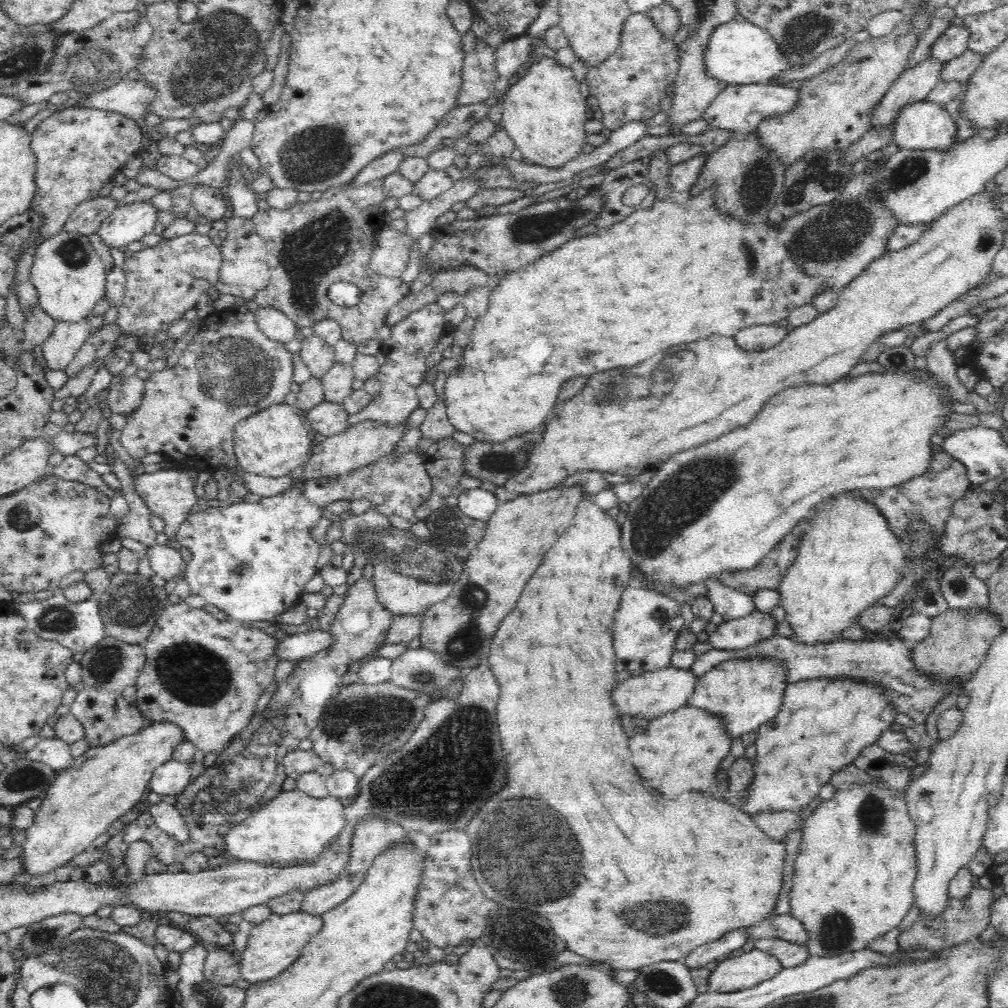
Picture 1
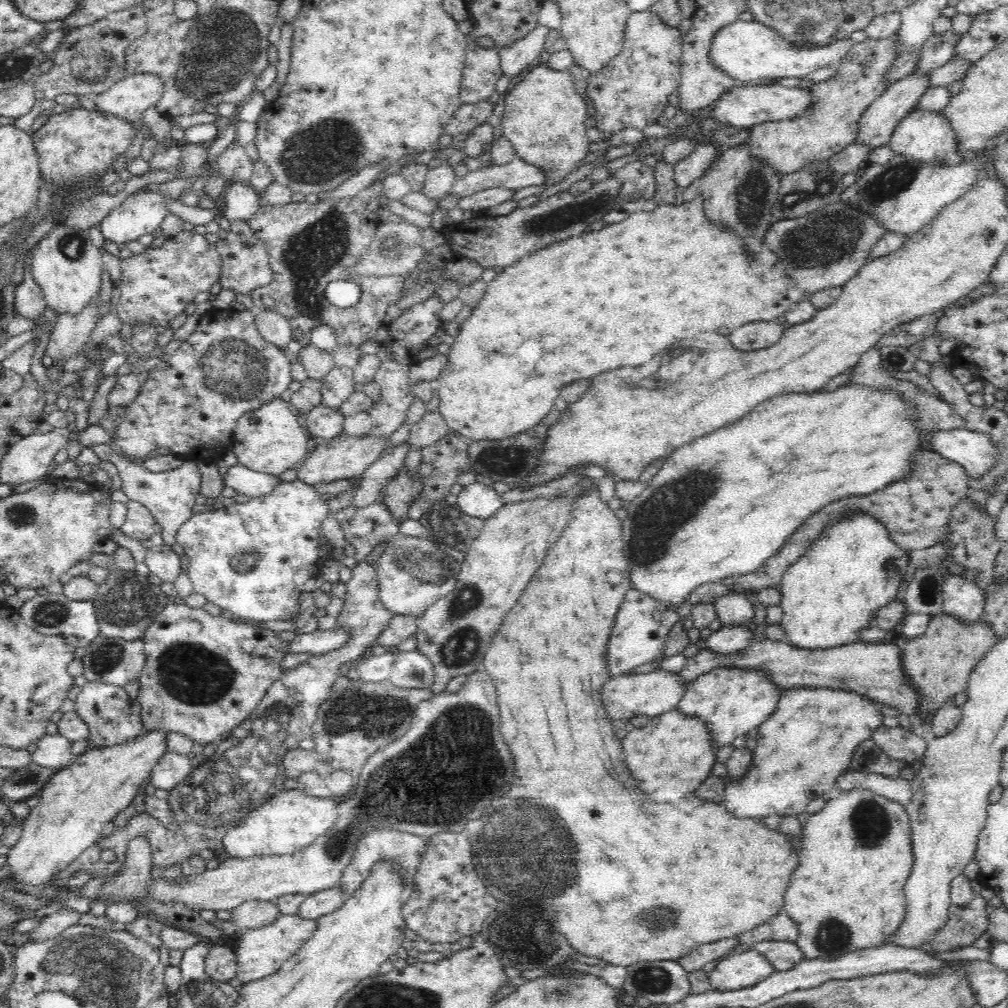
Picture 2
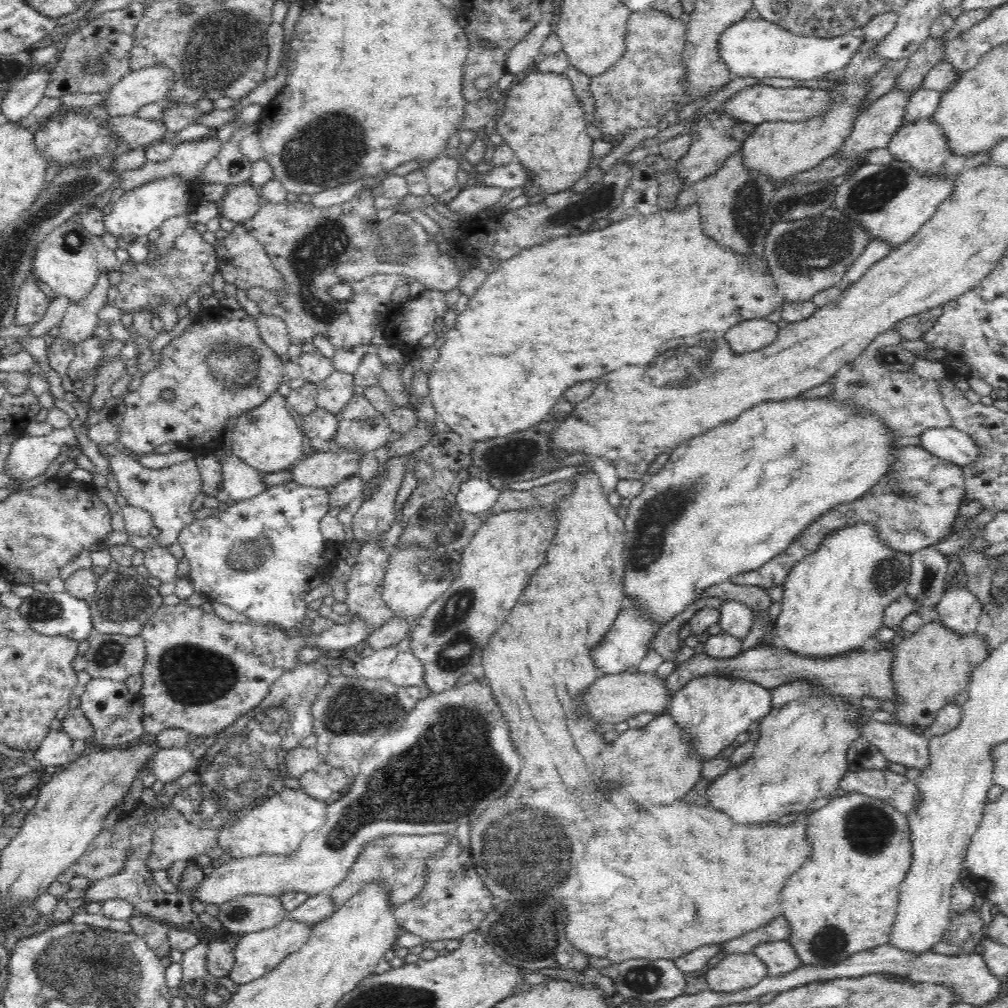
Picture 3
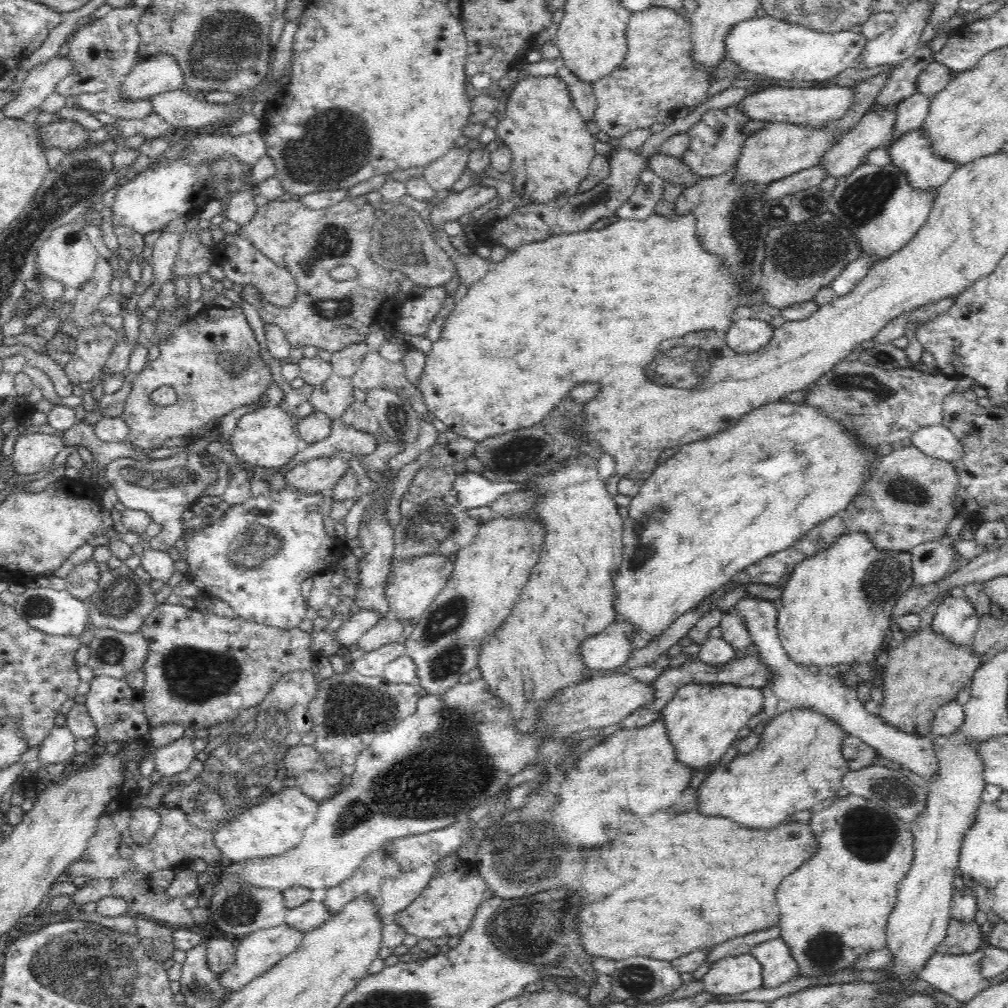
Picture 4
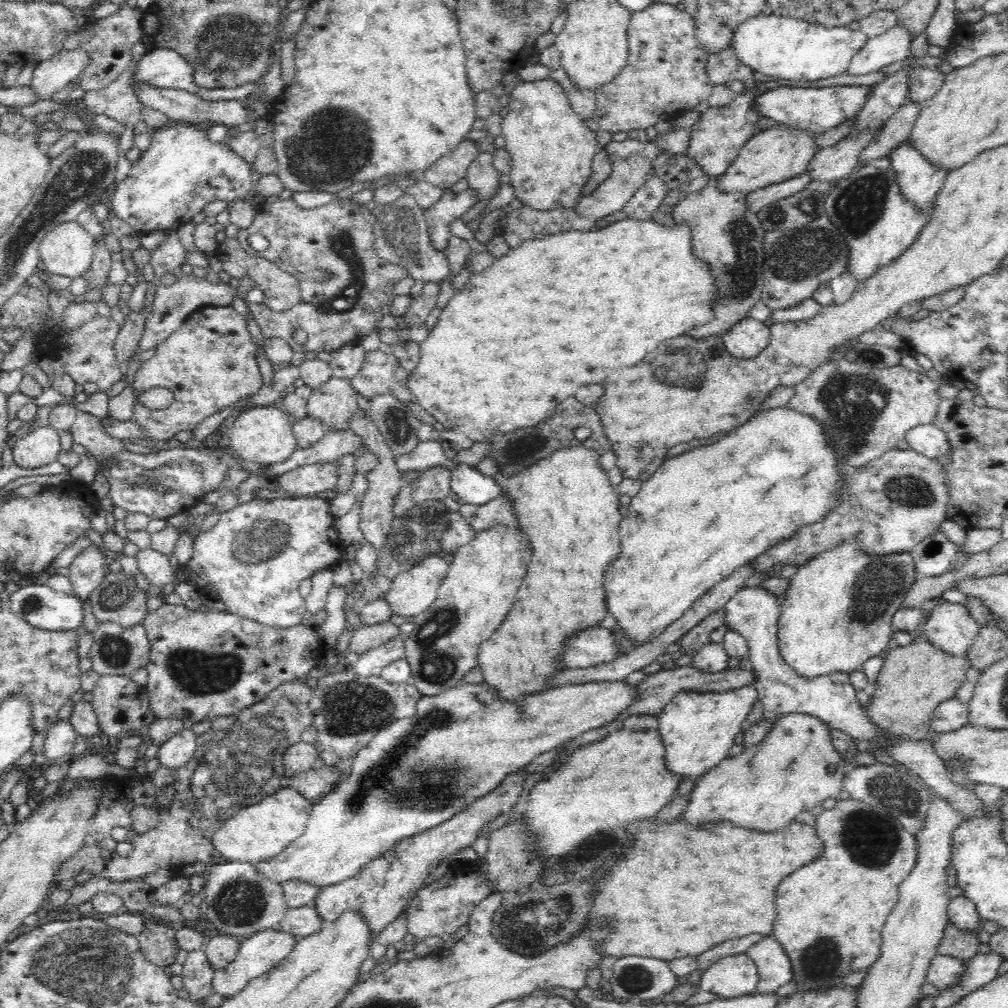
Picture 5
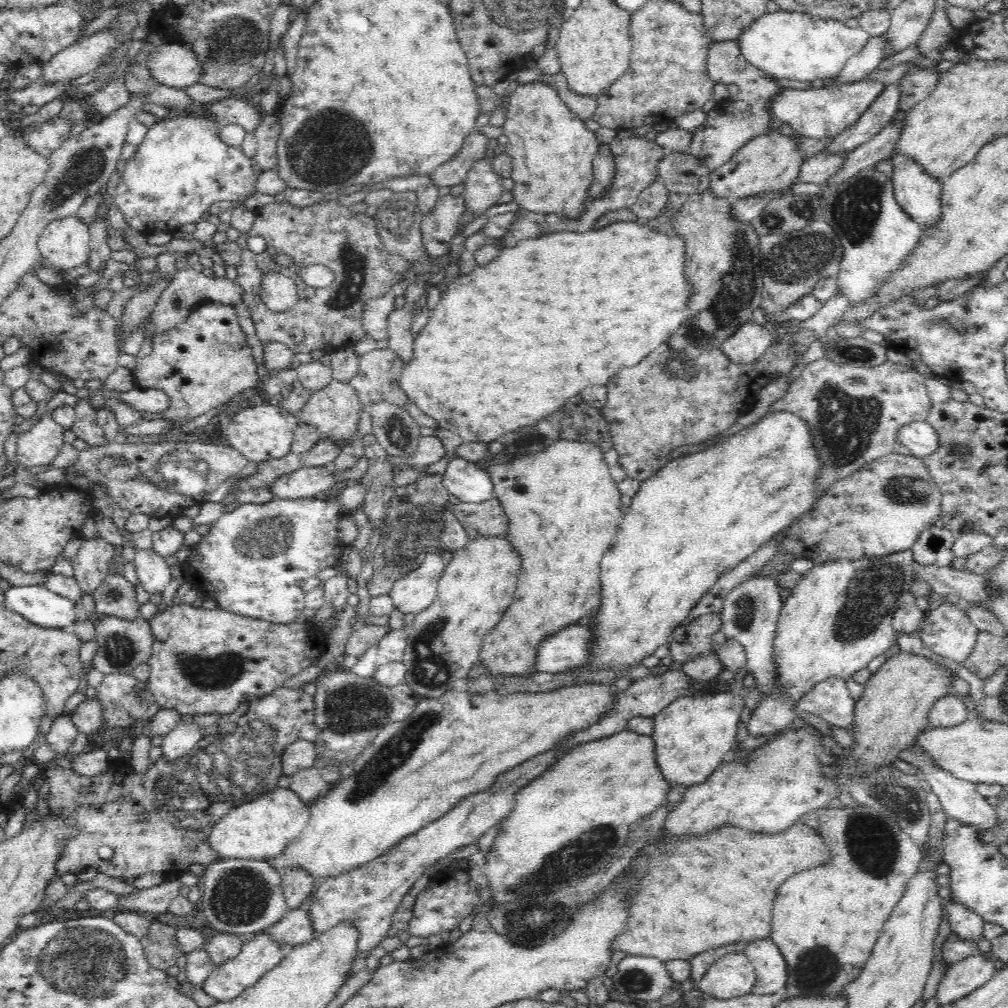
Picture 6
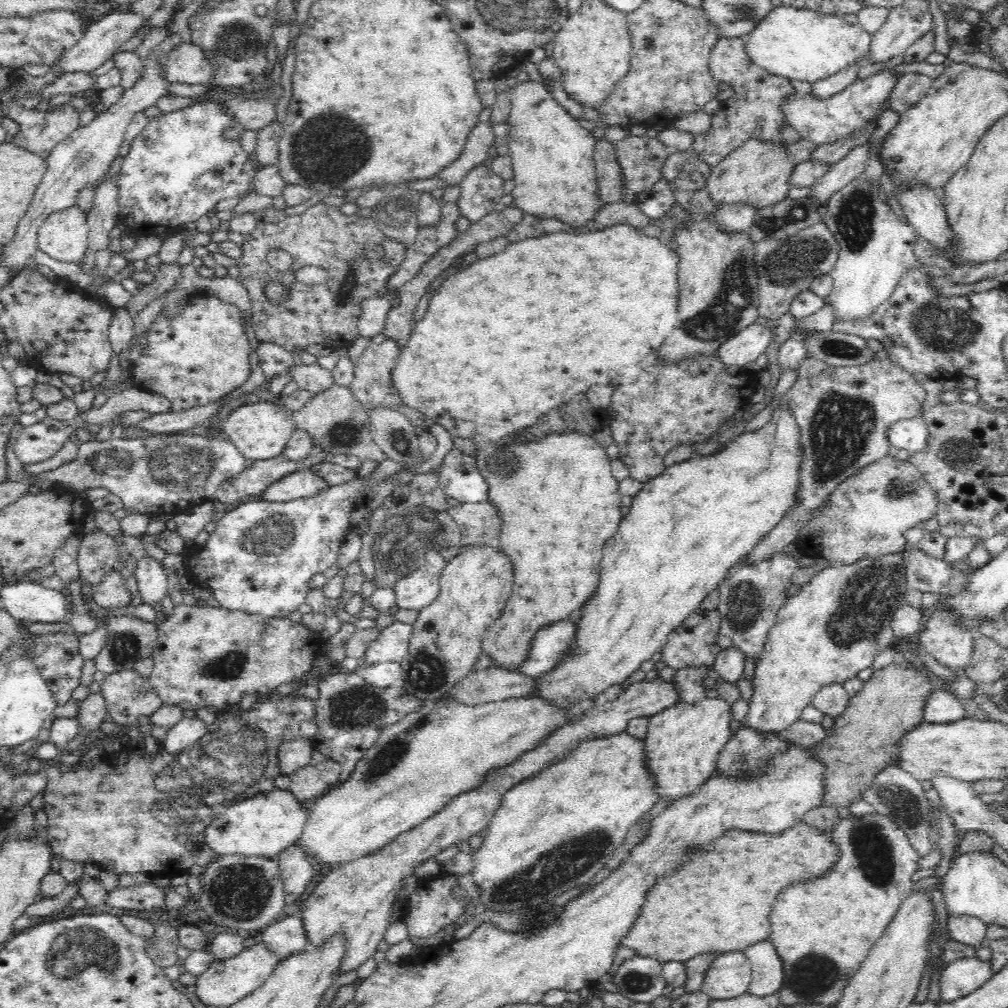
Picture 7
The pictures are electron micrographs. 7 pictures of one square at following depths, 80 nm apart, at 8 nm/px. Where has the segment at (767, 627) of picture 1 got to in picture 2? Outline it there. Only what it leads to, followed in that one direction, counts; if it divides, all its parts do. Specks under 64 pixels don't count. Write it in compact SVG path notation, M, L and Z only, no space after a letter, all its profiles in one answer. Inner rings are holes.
M752 624L747 627L723 626L706 639L707 649L716 654L734 654L751 645L752 630Z

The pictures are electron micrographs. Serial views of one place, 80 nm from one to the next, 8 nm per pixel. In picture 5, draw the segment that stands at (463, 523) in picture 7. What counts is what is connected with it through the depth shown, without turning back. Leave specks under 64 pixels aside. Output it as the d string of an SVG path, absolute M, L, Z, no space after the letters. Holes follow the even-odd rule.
M506 495L480 505L461 503L457 510L476 534L498 525L517 526L516 515L512 513L512 501Z

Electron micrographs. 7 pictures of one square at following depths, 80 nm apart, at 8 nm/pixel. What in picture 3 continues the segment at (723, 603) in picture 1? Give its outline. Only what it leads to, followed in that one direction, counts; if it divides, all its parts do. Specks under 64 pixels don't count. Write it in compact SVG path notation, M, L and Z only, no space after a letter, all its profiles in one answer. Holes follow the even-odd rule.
M726 601L720 608L719 624L721 632L740 641L748 636L754 615L749 606L738 601Z

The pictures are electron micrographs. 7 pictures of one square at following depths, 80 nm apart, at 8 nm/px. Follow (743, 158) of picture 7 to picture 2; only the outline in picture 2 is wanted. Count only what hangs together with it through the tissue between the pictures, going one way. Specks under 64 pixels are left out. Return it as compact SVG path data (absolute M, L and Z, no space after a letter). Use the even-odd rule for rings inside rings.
M896 35L881 39L867 38L852 46L836 67L837 73L811 88L813 105L804 116L751 126L747 142L752 159L768 164L783 177L798 172L814 161L826 161L854 143L858 120L866 108L887 89L884 74L897 57L892 49L894 40Z

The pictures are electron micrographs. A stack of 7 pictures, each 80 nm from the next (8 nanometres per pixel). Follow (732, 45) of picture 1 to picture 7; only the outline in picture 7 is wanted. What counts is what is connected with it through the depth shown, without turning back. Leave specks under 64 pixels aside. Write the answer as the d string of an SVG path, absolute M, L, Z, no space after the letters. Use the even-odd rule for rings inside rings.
M783 4L774 6L766 18L744 37L747 39L747 53L752 62L772 74L813 83L838 74L848 67L859 65L870 52L872 36L873 34L860 25L848 23L843 17Z

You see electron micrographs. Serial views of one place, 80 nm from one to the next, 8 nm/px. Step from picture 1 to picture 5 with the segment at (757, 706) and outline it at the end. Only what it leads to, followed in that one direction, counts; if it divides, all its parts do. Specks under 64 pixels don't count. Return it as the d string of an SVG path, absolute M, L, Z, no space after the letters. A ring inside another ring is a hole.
M755 685L725 692L680 692L661 712L658 717L659 736L664 746L664 765L668 771L678 775L680 780L689 778L696 782L703 774L718 766L729 757L730 749L735 746L736 738L741 734L742 722L756 702Z

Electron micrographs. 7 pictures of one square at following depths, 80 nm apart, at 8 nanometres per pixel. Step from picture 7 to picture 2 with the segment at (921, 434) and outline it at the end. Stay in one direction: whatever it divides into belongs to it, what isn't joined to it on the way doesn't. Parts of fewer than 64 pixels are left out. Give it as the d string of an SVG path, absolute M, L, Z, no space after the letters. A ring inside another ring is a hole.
M966 428L938 429L928 432L928 435L930 451L960 463L972 479L980 479L984 474L996 470L996 451L988 435Z

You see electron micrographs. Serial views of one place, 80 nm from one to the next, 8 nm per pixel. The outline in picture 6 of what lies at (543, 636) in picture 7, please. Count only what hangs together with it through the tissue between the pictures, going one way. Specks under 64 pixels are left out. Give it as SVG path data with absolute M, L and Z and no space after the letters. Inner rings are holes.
M568 626L552 634L540 644L540 652L536 656L534 671L554 674L567 672L569 669L582 667L590 648L590 630L586 626Z

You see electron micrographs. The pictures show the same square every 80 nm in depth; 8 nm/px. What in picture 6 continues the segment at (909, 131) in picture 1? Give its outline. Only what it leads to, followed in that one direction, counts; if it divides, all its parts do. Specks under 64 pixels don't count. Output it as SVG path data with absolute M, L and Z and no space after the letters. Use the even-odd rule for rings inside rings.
M896 155L893 158L893 165L895 166L893 170L895 200L913 222L920 224L924 234L930 232L930 228L938 226L938 222L942 218L943 181L938 181L932 175L924 173L922 166L904 155Z

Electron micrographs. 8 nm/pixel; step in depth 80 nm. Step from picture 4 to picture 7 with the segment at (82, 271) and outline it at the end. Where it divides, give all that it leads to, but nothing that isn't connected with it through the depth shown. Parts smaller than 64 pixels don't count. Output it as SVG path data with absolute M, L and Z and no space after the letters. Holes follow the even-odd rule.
M78 204L50 214L40 226L36 245L58 261L78 263L86 252L87 214Z

